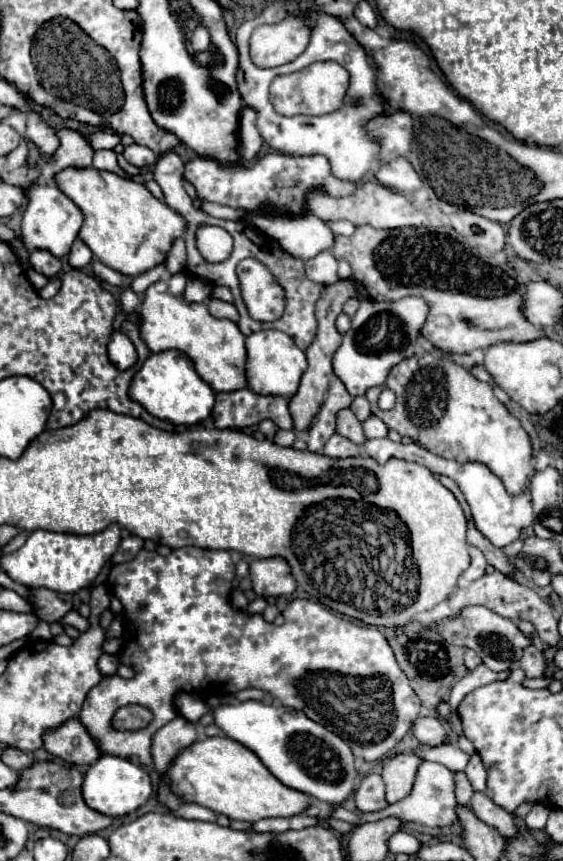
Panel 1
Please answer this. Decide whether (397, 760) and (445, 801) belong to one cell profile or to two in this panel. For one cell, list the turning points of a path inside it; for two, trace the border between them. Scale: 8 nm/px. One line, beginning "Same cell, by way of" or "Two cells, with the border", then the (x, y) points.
Two cells, with the border (389, 804), (397, 803), (410, 794), (414, 786), (416, 773), (423, 760)

